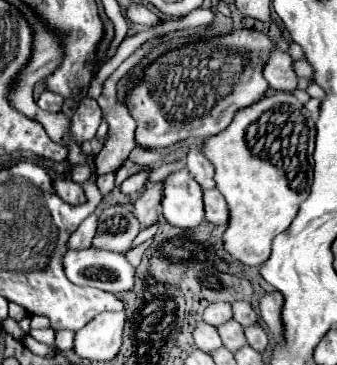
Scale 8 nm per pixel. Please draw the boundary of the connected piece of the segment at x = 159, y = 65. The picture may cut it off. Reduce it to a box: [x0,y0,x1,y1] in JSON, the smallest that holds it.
[128,29,276,151]

